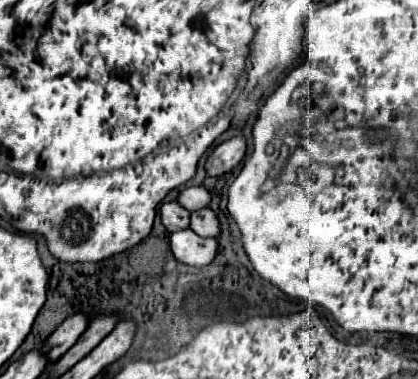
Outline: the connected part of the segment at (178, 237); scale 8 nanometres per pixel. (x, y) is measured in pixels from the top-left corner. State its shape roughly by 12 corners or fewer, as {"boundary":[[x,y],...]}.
{"boundary":[[187,228],[171,234],[179,262],[207,266],[217,254],[217,240]]}

